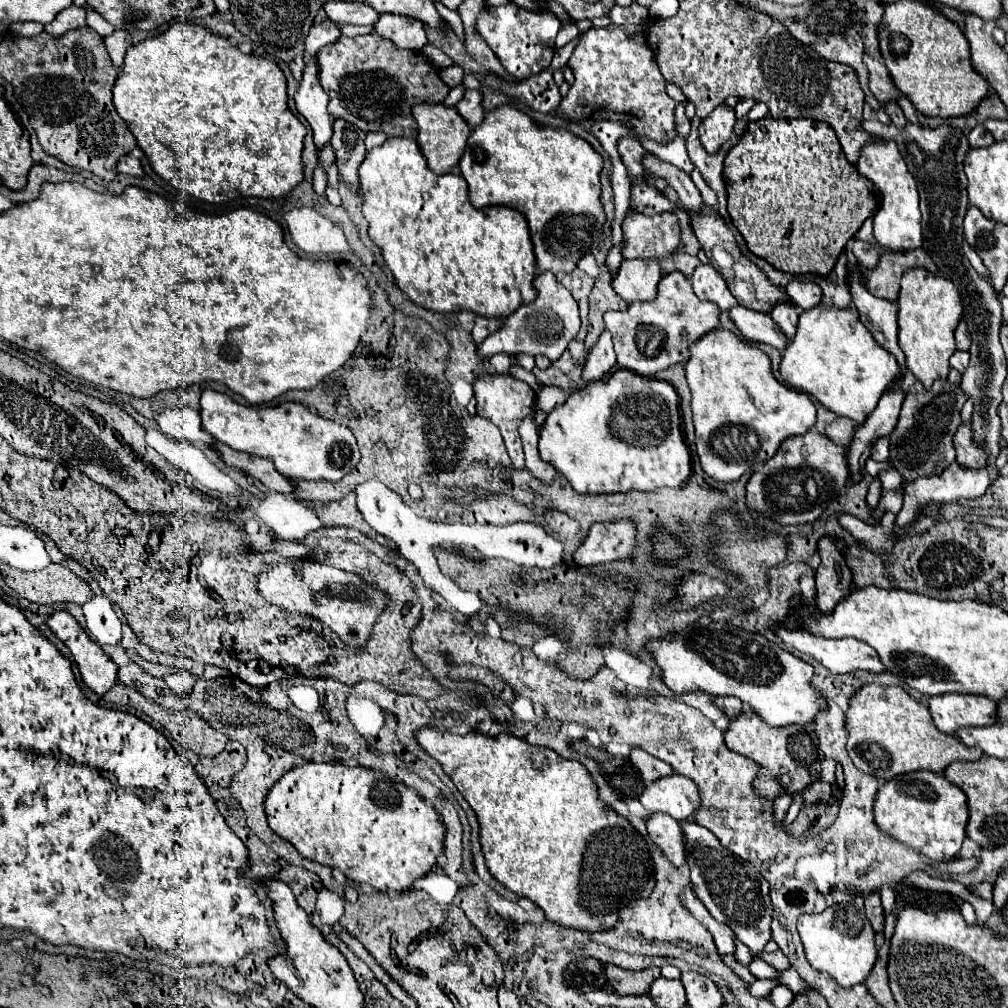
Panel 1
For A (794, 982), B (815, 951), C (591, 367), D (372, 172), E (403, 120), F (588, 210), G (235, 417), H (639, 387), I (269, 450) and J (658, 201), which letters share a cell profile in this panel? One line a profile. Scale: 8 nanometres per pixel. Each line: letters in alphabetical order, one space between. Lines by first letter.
A
B
C
D
E
F
G I
H
J

